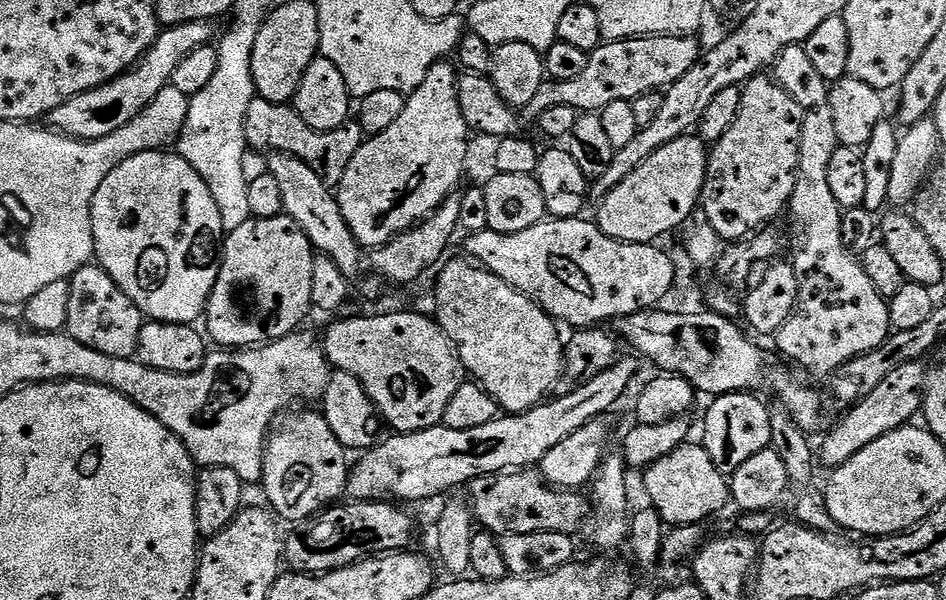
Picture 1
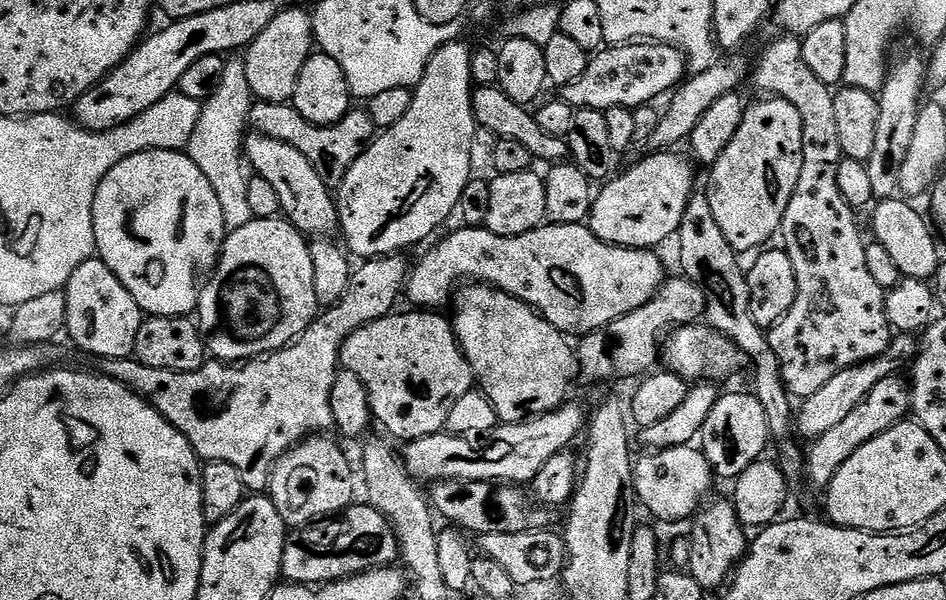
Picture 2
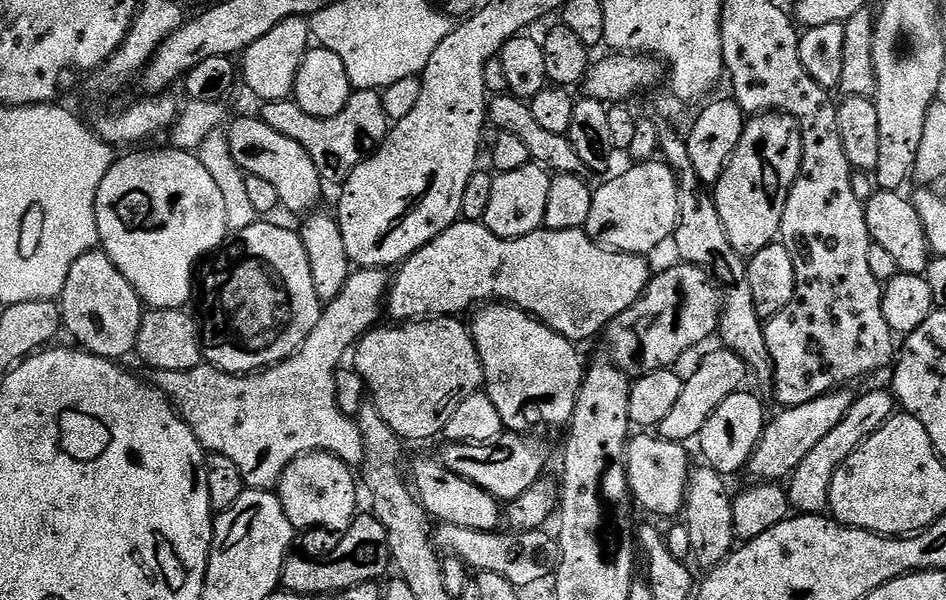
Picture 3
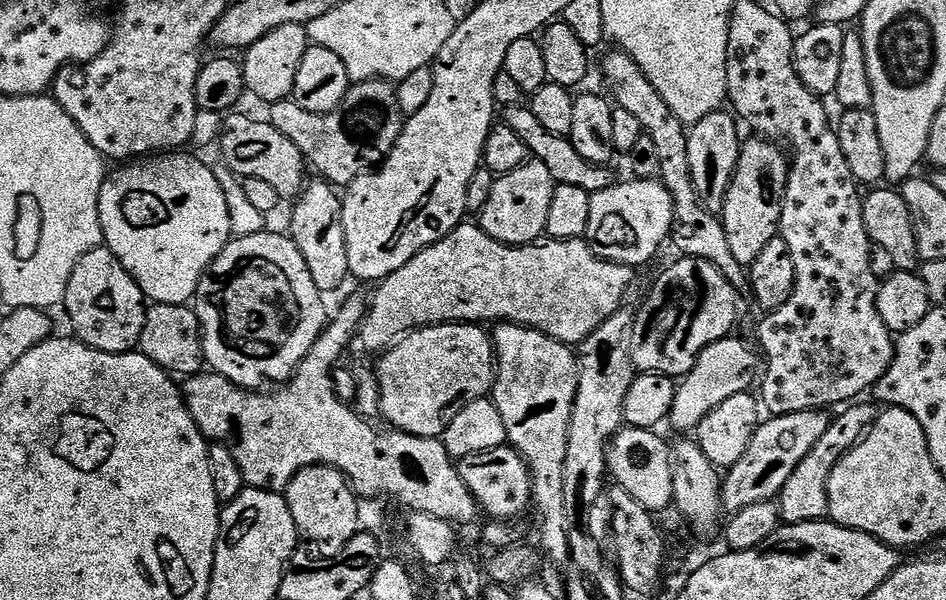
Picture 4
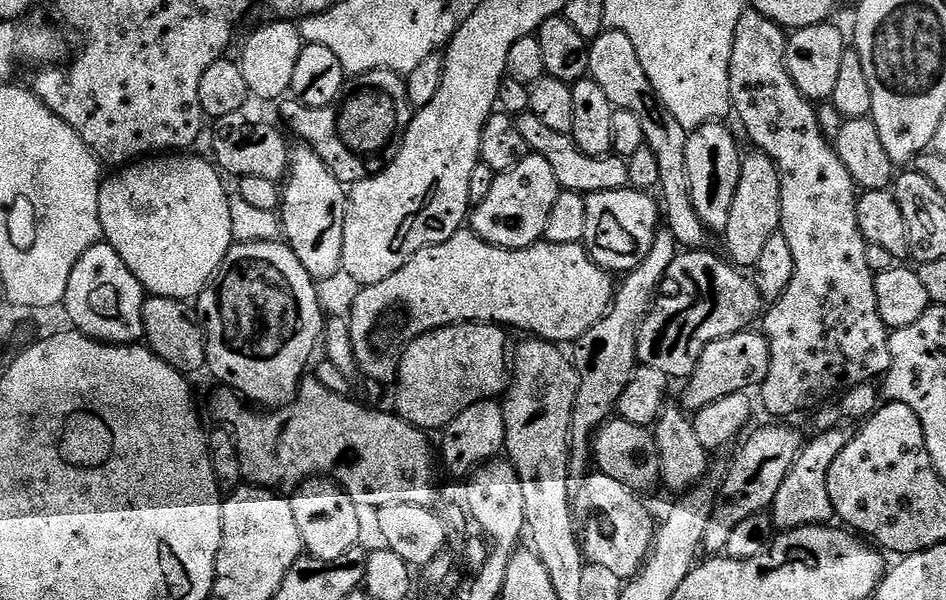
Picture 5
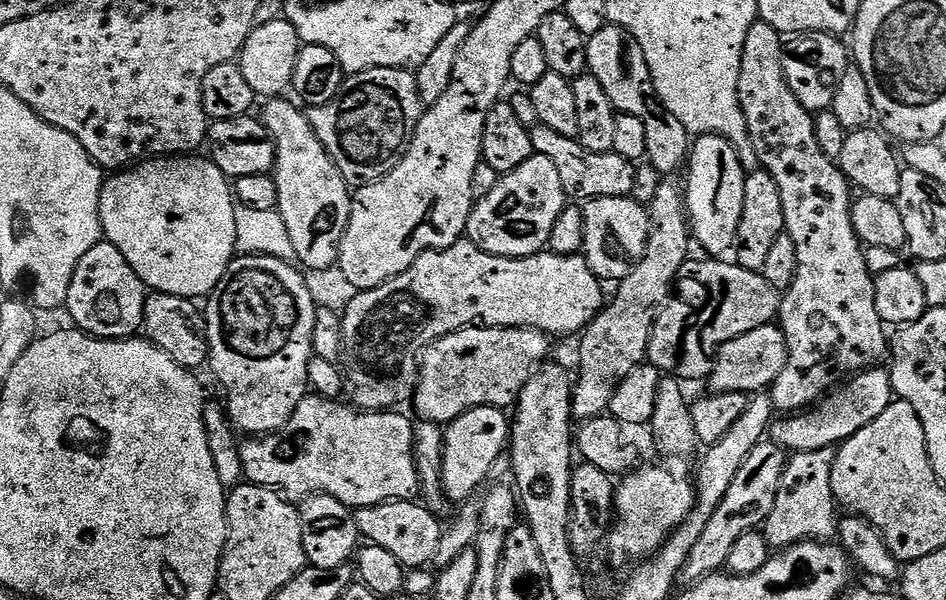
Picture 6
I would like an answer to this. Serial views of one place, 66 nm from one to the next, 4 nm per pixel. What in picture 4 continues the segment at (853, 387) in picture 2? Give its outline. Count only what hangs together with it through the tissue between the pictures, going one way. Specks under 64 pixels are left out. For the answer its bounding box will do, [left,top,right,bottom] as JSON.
[720,409,831,514]

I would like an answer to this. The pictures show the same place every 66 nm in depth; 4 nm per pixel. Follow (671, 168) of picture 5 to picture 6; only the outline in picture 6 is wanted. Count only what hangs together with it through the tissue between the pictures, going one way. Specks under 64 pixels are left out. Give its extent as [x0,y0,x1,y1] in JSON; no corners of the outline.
[588,23,690,178]

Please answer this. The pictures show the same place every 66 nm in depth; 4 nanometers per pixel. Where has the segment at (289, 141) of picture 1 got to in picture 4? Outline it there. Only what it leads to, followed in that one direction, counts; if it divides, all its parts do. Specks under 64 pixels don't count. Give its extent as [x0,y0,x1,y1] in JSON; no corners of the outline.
[266,80,405,186]

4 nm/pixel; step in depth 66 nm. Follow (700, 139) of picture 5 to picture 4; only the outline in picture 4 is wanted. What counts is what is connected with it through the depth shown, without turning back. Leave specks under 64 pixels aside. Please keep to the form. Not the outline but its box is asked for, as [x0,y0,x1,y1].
[688,110,742,213]

